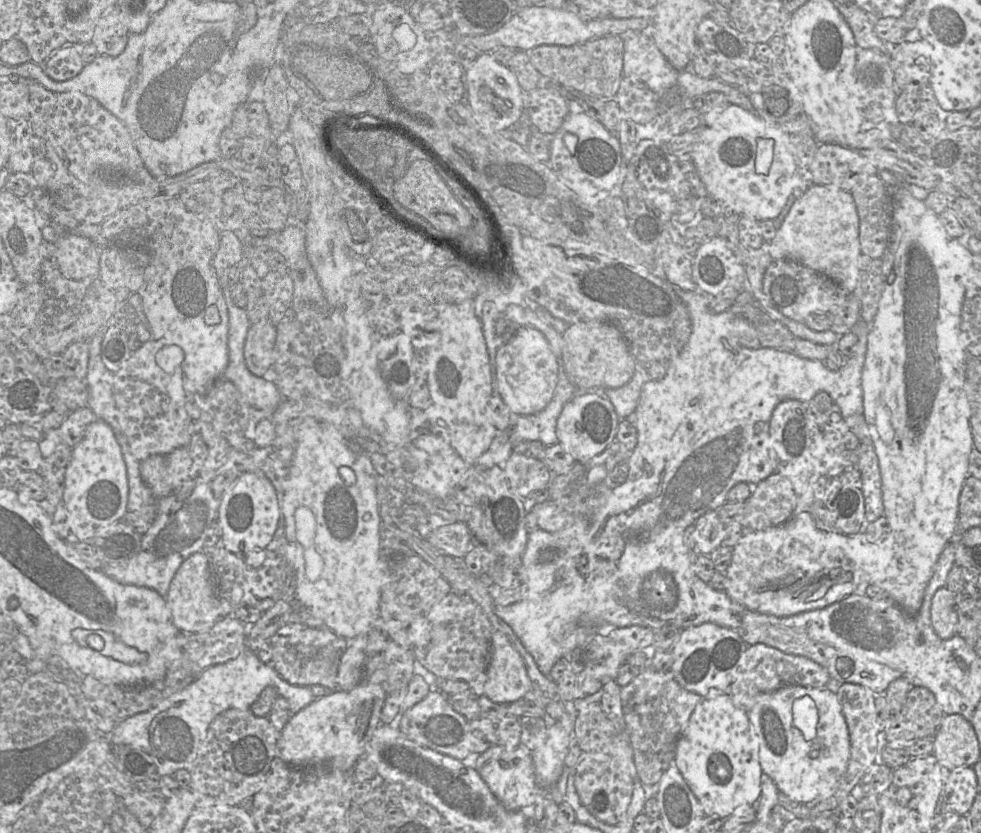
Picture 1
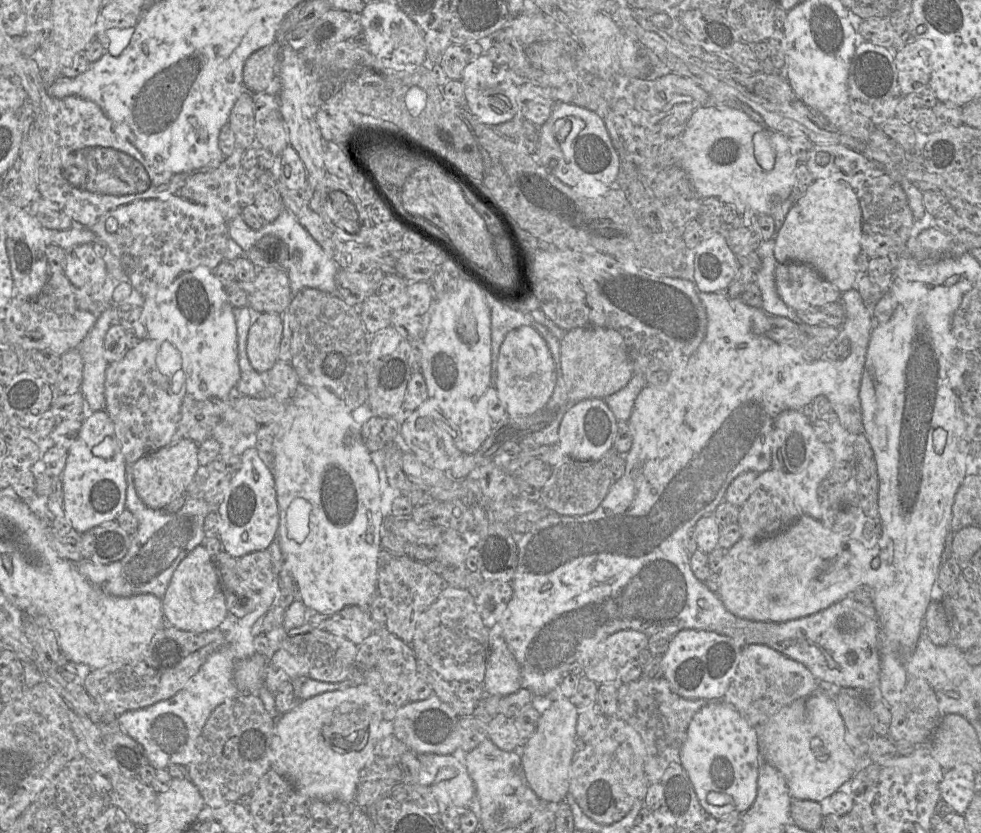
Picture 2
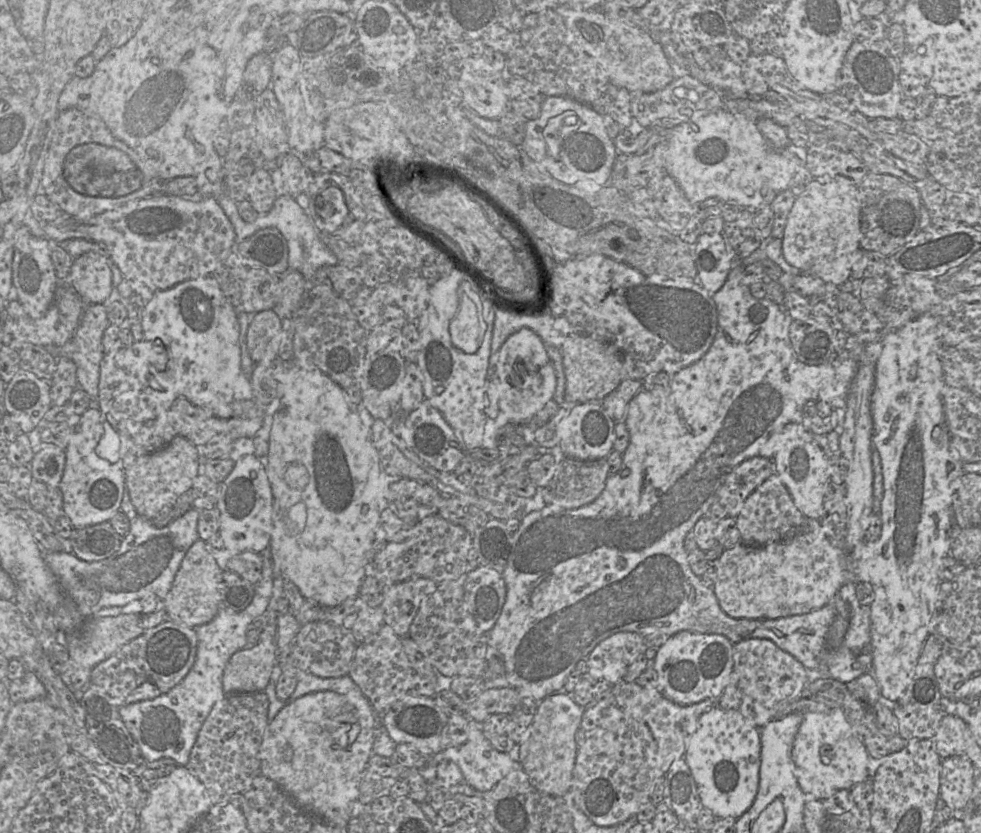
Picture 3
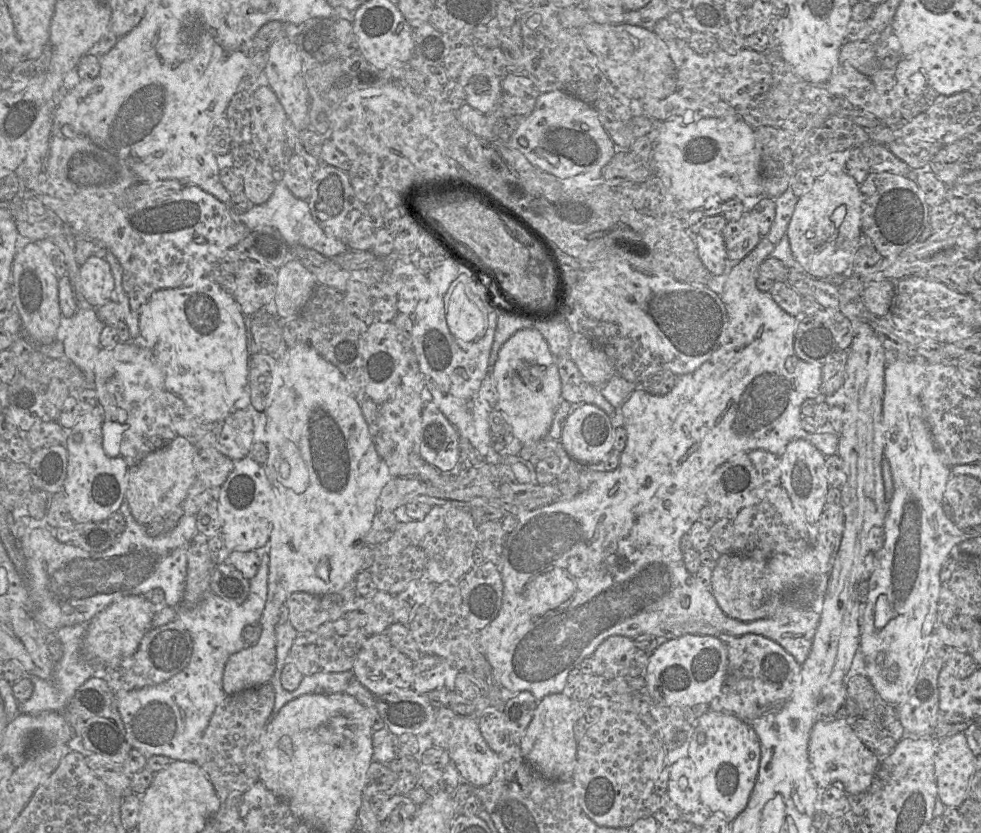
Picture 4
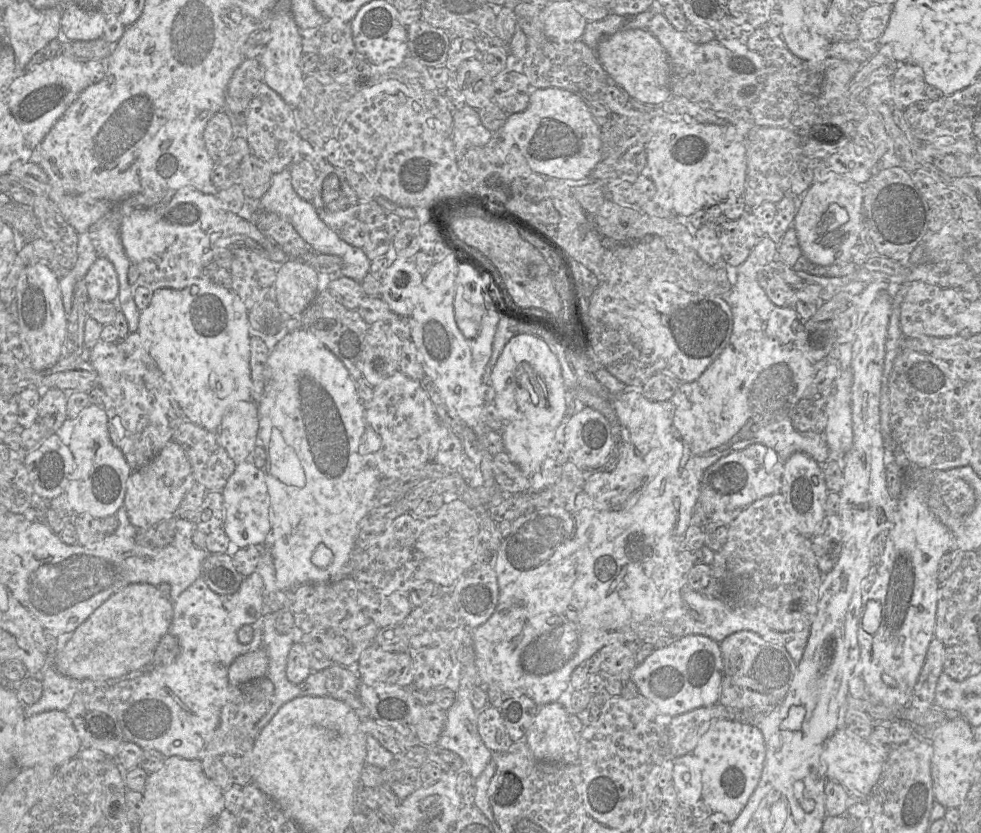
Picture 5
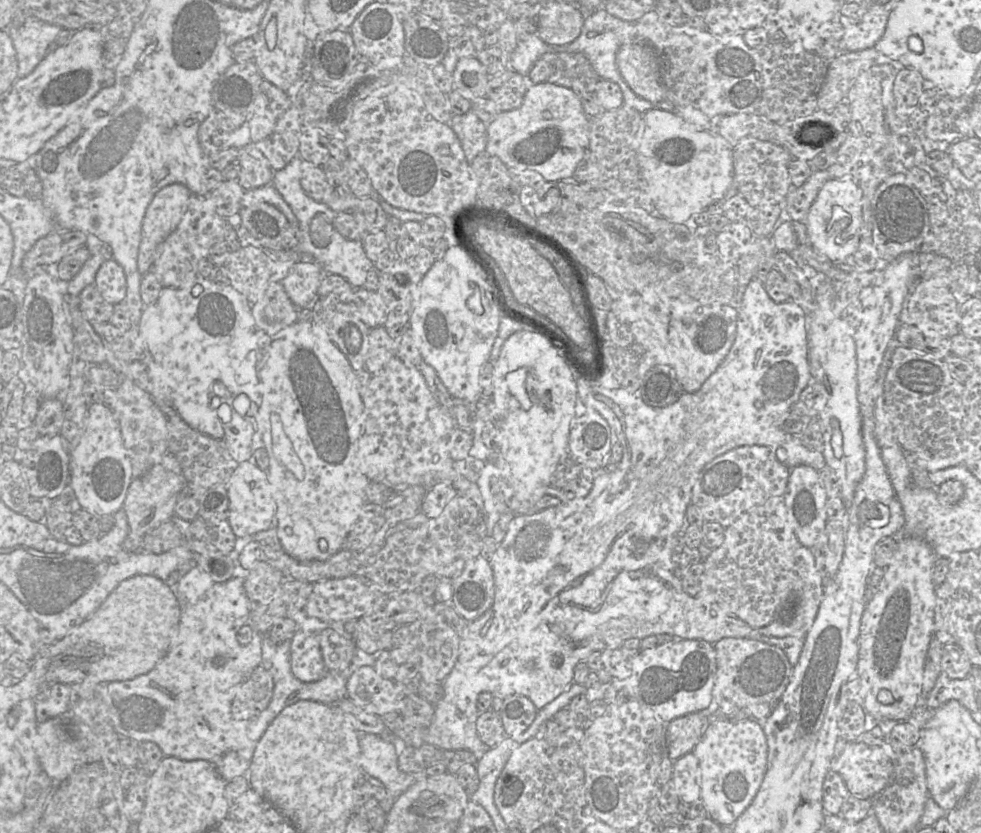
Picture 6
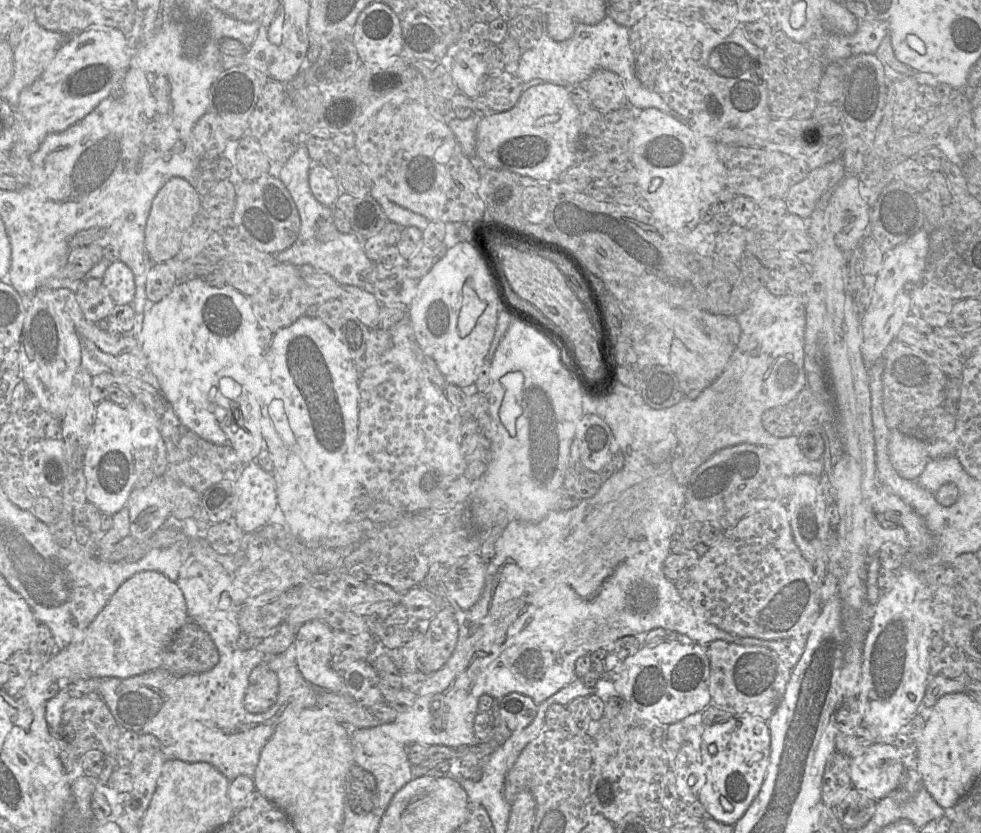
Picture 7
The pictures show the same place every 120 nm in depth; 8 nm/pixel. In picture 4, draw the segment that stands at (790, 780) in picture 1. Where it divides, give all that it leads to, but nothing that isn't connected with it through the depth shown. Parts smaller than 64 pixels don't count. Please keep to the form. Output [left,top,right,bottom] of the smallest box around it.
[809,718,879,794]

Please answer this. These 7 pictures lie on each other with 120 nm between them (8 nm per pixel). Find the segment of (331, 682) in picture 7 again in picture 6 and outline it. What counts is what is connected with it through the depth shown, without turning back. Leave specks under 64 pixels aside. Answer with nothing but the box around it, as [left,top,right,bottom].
[290,629,328,682]

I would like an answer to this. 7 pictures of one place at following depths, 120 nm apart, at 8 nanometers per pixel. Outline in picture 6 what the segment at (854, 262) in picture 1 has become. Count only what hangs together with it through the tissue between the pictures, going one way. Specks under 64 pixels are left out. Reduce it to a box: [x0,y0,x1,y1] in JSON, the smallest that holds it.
[805,178,863,261]

